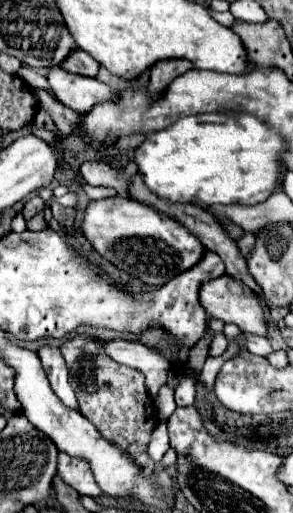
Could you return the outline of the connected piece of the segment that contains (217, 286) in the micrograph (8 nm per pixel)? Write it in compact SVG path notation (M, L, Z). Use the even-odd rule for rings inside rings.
M228 273L206 281L200 287L200 305L204 307L204 311L210 317L222 319L224 323L234 323L240 327L240 331L244 333L254 333L254 335L268 335L268 321L262 315L264 309L256 297L256 293L252 289L248 289L242 281L230 277Z

